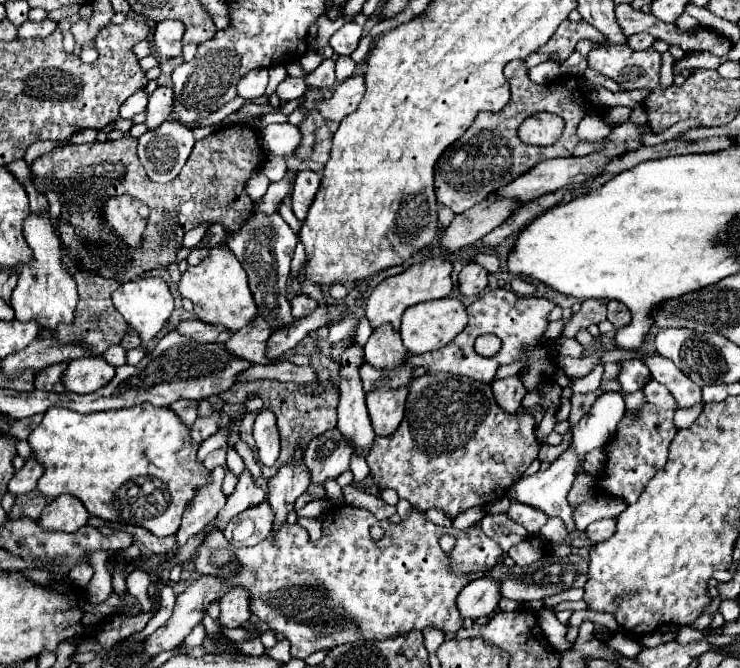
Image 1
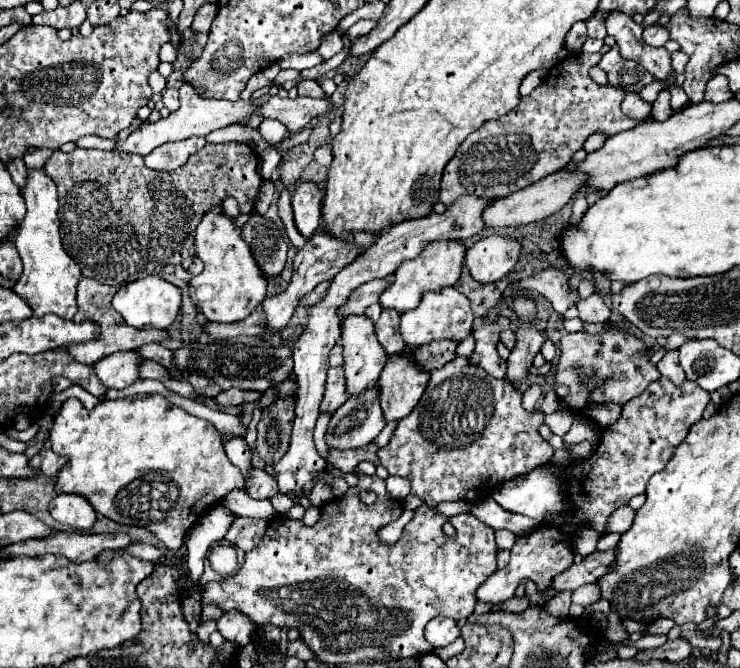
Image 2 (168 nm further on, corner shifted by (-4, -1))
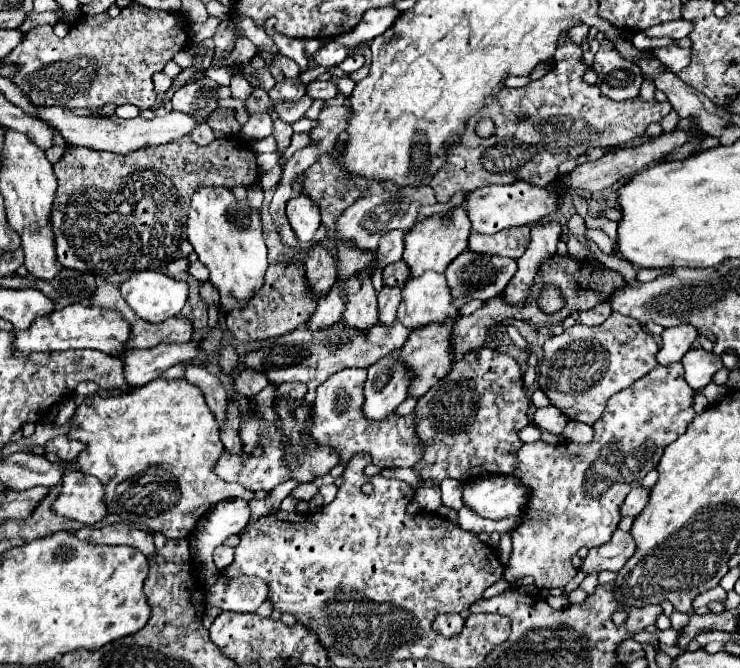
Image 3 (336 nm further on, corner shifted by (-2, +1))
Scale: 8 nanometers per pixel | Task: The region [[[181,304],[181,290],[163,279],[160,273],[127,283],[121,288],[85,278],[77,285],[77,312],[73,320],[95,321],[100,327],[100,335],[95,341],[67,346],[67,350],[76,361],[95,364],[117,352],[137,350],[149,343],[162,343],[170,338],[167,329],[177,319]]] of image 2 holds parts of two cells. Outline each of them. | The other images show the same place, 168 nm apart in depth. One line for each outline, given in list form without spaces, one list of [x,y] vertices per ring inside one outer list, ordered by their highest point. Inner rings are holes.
[[[160,273],[127,283],[112,298],[115,311],[131,327],[138,329],[167,330],[177,319],[182,304],[181,290],[162,278]]]
[[[85,278],[77,285],[77,312],[73,318],[74,321],[92,320],[98,323],[100,335],[95,341],[79,343],[67,346],[71,357],[80,363],[95,364],[103,357],[113,355],[117,352],[137,350],[142,345],[149,343],[162,343],[170,338],[167,330],[138,329],[128,325],[123,317],[115,311],[112,305],[112,298],[118,292],[119,288],[99,283],[97,279]]]

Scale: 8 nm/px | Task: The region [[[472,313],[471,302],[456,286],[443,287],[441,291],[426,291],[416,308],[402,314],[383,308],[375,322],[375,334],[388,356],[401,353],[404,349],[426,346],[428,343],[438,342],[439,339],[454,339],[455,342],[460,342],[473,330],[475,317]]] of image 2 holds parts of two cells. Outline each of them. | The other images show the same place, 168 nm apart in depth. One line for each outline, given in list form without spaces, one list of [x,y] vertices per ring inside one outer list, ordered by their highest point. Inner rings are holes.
[[[456,286],[443,287],[441,291],[426,291],[416,308],[401,314],[400,334],[408,350],[438,342],[439,339],[454,339],[455,342],[460,342],[473,330],[475,317],[472,313],[471,302]]]
[[[383,308],[380,317],[375,322],[375,334],[387,355],[395,355],[407,349],[400,334],[401,314],[389,308]]]

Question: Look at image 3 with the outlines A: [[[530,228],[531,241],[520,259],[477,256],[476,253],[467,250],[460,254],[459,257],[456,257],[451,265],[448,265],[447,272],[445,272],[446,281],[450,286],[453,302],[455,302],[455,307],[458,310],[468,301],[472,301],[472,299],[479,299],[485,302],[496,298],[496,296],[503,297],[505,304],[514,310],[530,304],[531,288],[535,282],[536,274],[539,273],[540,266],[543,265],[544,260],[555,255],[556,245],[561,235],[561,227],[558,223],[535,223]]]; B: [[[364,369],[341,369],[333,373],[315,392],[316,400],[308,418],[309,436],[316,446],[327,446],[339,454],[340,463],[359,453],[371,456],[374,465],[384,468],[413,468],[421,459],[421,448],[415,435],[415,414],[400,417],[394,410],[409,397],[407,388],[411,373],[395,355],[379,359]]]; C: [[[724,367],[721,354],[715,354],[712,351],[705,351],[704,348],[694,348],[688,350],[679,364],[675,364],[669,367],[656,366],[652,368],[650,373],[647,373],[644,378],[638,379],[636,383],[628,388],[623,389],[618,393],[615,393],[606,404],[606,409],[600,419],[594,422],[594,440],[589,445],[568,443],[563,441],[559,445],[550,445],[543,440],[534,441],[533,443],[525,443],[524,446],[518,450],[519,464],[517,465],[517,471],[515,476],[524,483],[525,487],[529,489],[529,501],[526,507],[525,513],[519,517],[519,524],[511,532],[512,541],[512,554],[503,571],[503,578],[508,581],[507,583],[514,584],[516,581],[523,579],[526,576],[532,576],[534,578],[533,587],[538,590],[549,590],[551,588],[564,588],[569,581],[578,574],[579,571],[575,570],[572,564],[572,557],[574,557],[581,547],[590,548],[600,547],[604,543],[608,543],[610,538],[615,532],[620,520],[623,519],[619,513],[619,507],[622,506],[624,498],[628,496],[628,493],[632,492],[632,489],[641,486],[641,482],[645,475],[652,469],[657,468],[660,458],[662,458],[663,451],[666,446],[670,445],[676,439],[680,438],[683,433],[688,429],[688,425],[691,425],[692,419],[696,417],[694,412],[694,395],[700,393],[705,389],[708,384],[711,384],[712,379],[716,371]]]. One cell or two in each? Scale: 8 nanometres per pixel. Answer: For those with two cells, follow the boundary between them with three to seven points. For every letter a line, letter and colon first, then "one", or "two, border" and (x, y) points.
A: two, border (517, 260), (515, 272), (501, 295)
B: two, border (364, 382), (360, 404), (360, 414), (364, 419), (369, 424), (381, 423), (394, 412)
C: two, border (680, 362), (683, 378), (698, 392)

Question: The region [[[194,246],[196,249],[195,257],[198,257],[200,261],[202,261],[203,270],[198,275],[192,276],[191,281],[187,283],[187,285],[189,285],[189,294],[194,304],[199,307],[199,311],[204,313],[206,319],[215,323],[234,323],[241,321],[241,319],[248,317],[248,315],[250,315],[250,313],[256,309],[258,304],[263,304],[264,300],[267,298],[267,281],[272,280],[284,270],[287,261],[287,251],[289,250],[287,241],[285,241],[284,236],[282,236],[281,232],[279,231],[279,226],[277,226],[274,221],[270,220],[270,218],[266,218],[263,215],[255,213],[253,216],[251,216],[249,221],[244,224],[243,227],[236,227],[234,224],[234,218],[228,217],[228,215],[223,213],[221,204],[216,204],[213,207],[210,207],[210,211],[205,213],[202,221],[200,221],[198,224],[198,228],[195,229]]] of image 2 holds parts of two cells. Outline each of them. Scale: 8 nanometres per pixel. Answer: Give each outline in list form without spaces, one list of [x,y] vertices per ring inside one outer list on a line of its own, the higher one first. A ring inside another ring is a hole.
[[[221,204],[210,207],[202,221],[198,224],[194,234],[195,257],[203,263],[203,270],[198,275],[192,276],[189,285],[189,294],[199,311],[204,313],[206,319],[215,323],[234,323],[241,321],[256,309],[258,304],[263,304],[267,298],[267,277],[260,269],[250,245],[244,241],[241,235],[242,227],[236,227],[234,218],[223,213]]]
[[[255,213],[242,227],[241,235],[244,241],[250,245],[252,253],[267,280],[272,280],[284,270],[289,246],[284,236],[281,235],[279,226],[274,221]]]

